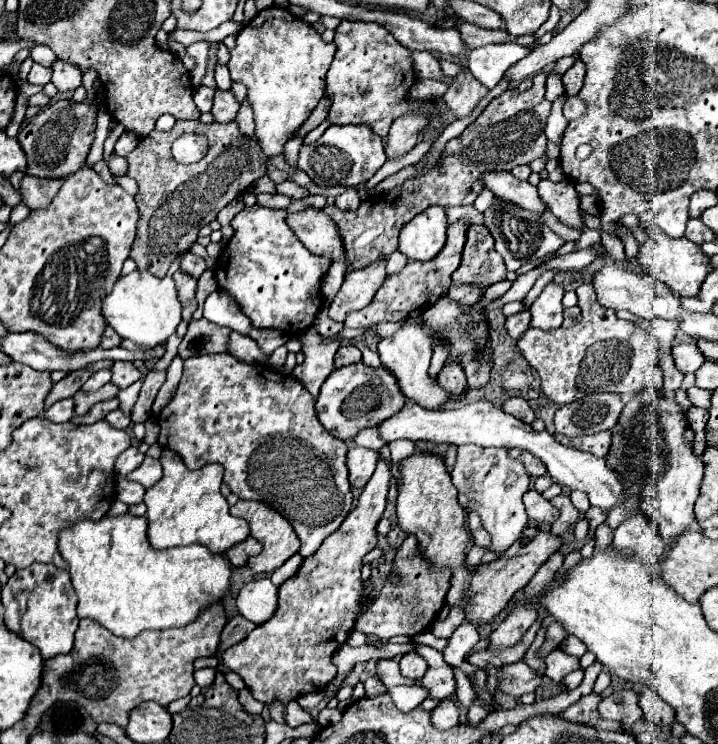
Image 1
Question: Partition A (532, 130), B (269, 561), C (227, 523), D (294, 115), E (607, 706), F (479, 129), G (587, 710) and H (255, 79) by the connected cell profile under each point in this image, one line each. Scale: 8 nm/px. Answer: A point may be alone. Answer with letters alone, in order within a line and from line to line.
A F
B
C
D H
E
G

